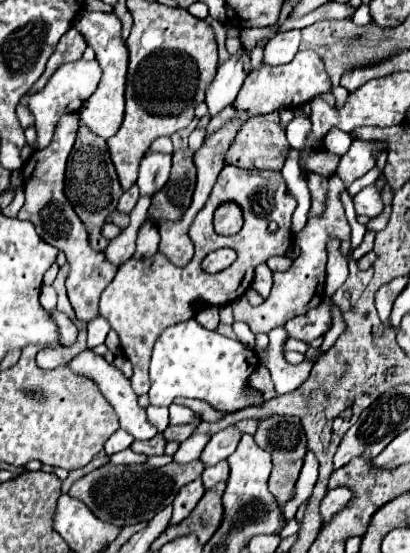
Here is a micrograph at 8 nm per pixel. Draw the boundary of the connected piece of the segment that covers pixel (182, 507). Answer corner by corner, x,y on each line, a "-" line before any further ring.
196,478
194,482
186,484
180,488
176,500
174,500
174,514
172,514
172,520
170,524
178,524
182,522
198,504
198,500
204,496
204,486
202,486
202,480

